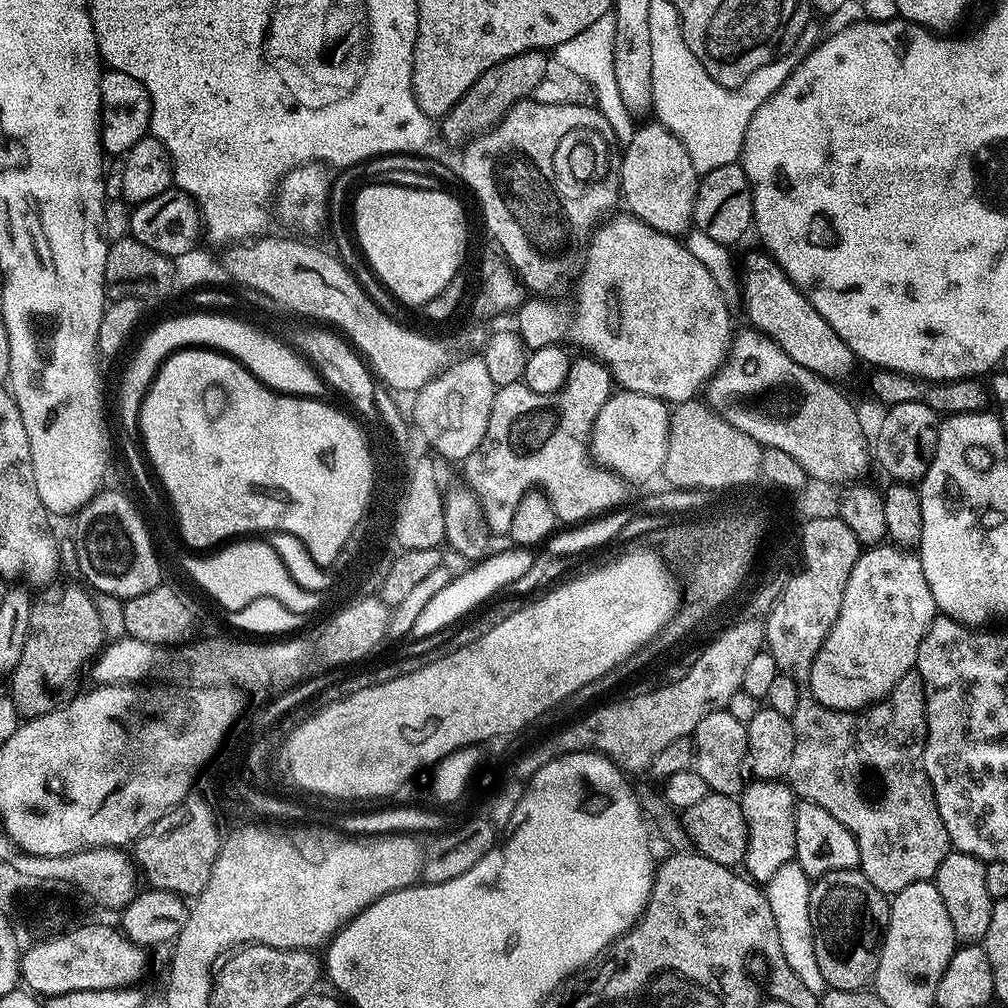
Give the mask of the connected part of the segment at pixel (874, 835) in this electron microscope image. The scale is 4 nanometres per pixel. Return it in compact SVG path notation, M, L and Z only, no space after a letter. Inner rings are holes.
M915 670L907 672L883 700L855 712L837 712L835 708L822 706L811 696L812 686L807 682L798 683L798 694L801 696L798 702L798 710L794 710L794 714L790 718L794 726L794 754L790 757L790 770L786 777L792 791L796 793L800 800L814 802L818 806L822 806L824 810L829 811L830 814L834 814L834 818L838 818L838 822L842 822L842 826L846 826L846 830L850 830L850 834L854 834L860 851L859 871L863 872L865 878L878 891L885 894L895 894L914 882L932 880L938 866L942 866L942 862L948 857L950 845L946 834L946 826L942 822L942 814L938 814L932 783L924 769L924 739L928 733L928 715L926 714L923 678Z

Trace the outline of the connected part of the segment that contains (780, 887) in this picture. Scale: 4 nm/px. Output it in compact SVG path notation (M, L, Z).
M795 862L784 864L766 881L766 895L770 902L770 914L774 914L774 922L778 926L778 939L782 942L782 954L786 962L790 962L790 970L806 986L806 990L820 994L826 985L822 978L822 970L818 970L818 958L814 954L814 938L810 922L810 890L813 881L804 873L802 866Z

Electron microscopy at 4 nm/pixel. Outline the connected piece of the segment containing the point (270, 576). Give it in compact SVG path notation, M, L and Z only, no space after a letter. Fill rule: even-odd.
M230 534L228 544L220 544L219 538L212 539L209 545L199 551L200 564L196 564L196 568L200 568L200 580L208 584L208 589L212 588L209 597L216 592L211 598L213 601L220 596L216 604L221 609L225 609L227 604L244 606L244 600L252 603L255 599L272 598L290 610L300 612L321 595L319 590L300 590L302 582L292 574L274 542L268 544L268 536L274 534L260 534L256 540L254 534ZM212 576L216 576L216 580L212 580ZM224 580L228 580L228 588L224 588Z

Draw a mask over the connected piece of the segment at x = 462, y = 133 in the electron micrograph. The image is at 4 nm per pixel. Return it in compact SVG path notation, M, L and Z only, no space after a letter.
M537 50L514 54L490 66L490 70L486 70L482 78L478 78L478 82L474 82L468 93L448 111L447 116L443 117L443 139L448 142L453 142L452 140L462 142L496 124L513 104L519 100L529 99L533 95L535 88L546 74L549 59L547 51Z

